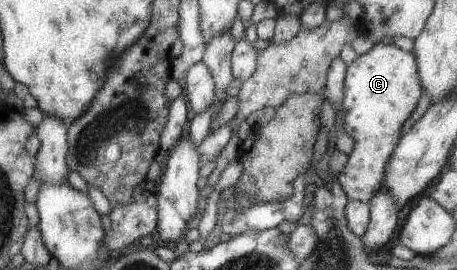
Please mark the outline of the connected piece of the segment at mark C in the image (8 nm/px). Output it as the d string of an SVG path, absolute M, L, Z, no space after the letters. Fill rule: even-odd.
M387 41L376 42L366 53L358 55L345 66L343 97L338 120L343 132L354 141L353 149L347 156L345 166L337 174L337 181L348 200L368 202L382 188L383 170L386 161L400 138L402 123L416 108L422 88L418 78L416 61L410 51L403 51Z

